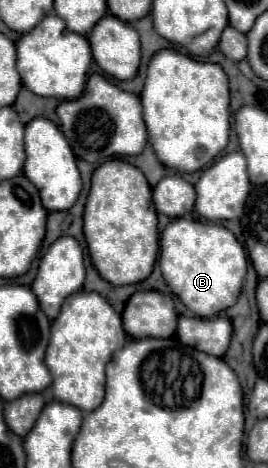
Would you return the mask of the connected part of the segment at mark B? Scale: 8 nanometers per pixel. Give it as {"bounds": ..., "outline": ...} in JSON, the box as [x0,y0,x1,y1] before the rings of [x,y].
{"bounds":[161,218,247,318],"outline":[[[193,218],[171,220],[161,232],[161,272],[173,294],[197,316],[211,318],[231,308],[247,274],[247,254],[231,230]]]}

